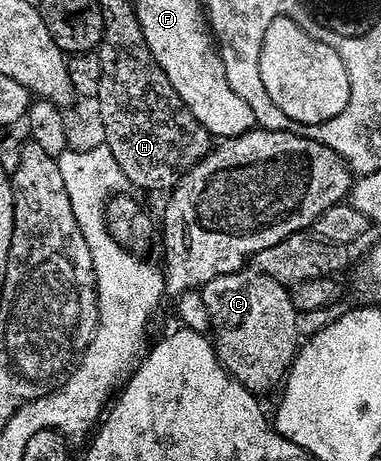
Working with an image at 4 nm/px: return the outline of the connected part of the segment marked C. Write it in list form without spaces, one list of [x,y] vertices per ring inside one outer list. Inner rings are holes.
[[[238,272],[225,276],[227,280],[213,278],[204,284],[201,295],[211,323],[219,320],[219,324],[223,324],[223,344],[227,344],[227,352],[231,352],[231,356],[227,356],[227,360],[231,360],[227,371],[245,387],[255,384],[255,388],[259,388],[259,384],[267,384],[267,380],[275,380],[275,376],[283,380],[297,355],[297,311],[293,300],[287,304],[292,293],[289,291],[283,296],[287,288],[263,272],[260,276],[240,276]]]

